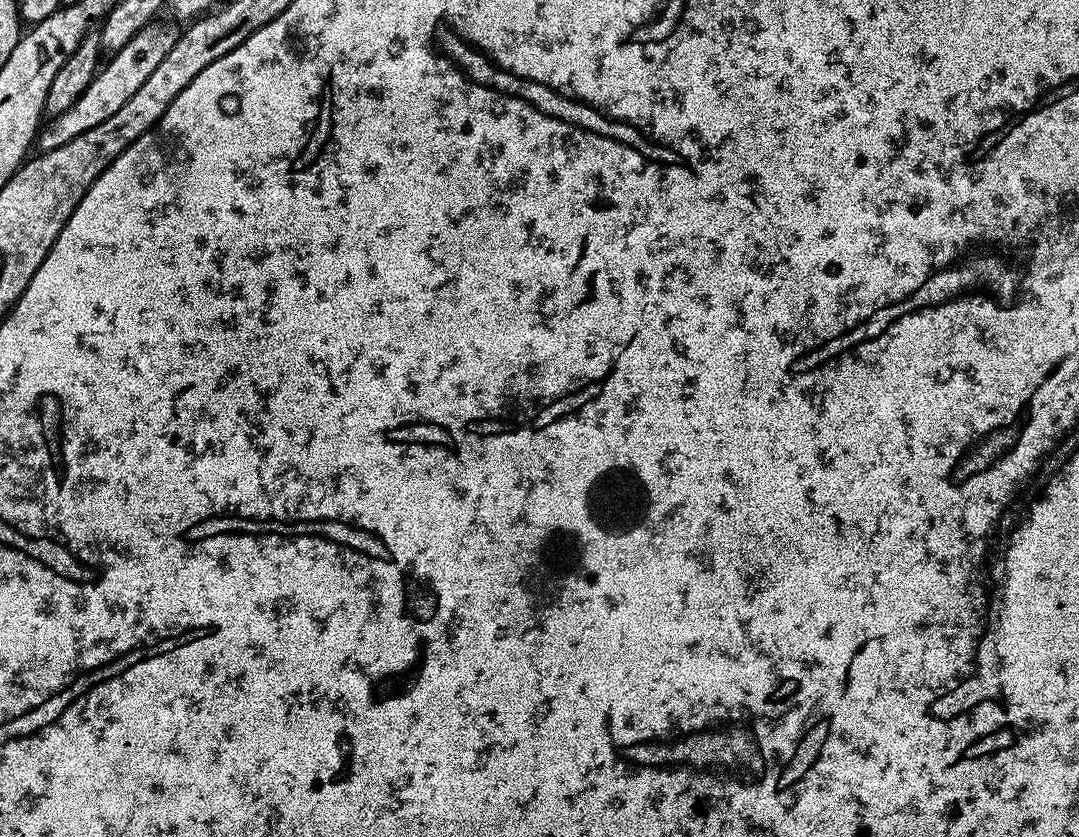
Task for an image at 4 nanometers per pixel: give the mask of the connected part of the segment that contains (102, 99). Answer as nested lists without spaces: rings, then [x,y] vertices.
[[[160,23],[147,24],[138,34],[134,34],[134,38],[130,38],[130,42],[126,42],[126,46],[122,46],[122,50],[111,53],[107,57],[108,65],[105,68],[103,65],[97,71],[90,86],[82,90],[78,102],[74,102],[70,110],[51,117],[41,127],[38,133],[40,152],[58,150],[58,146],[66,146],[66,142],[78,138],[78,134],[86,134],[86,130],[91,130],[93,126],[106,122],[106,118],[118,114],[119,108],[125,102],[130,102],[130,98],[134,98],[134,93],[146,83],[146,78],[150,78],[150,74],[154,74],[154,70],[158,70],[166,54],[170,54],[170,46],[174,46],[176,41],[177,29],[174,30],[170,25]]]

